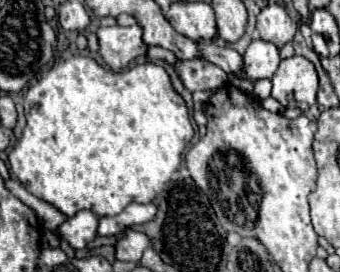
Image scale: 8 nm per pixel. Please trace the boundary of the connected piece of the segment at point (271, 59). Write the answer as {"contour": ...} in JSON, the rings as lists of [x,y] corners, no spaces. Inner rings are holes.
{"contour":[[[252,41],[244,53],[244,73],[252,79],[270,79],[280,65],[280,53],[272,43]]]}

